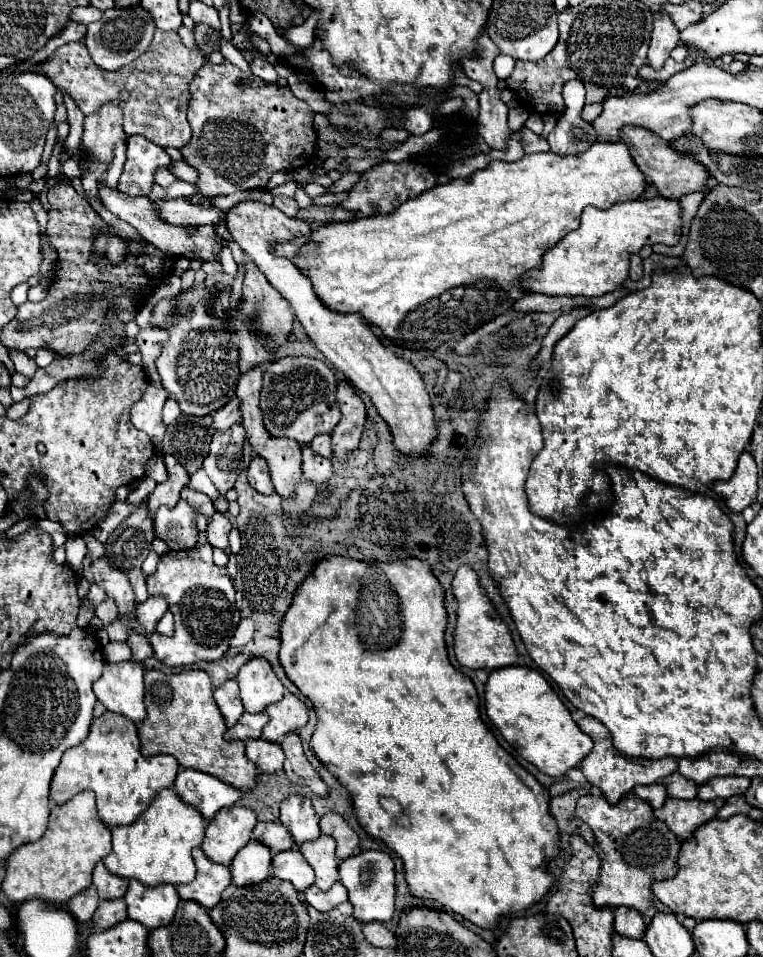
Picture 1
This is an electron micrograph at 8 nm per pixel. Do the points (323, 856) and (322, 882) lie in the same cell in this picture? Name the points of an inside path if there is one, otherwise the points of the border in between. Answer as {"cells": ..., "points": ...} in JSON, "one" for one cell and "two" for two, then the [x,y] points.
{"cells":"one","points":[[324,883]]}

